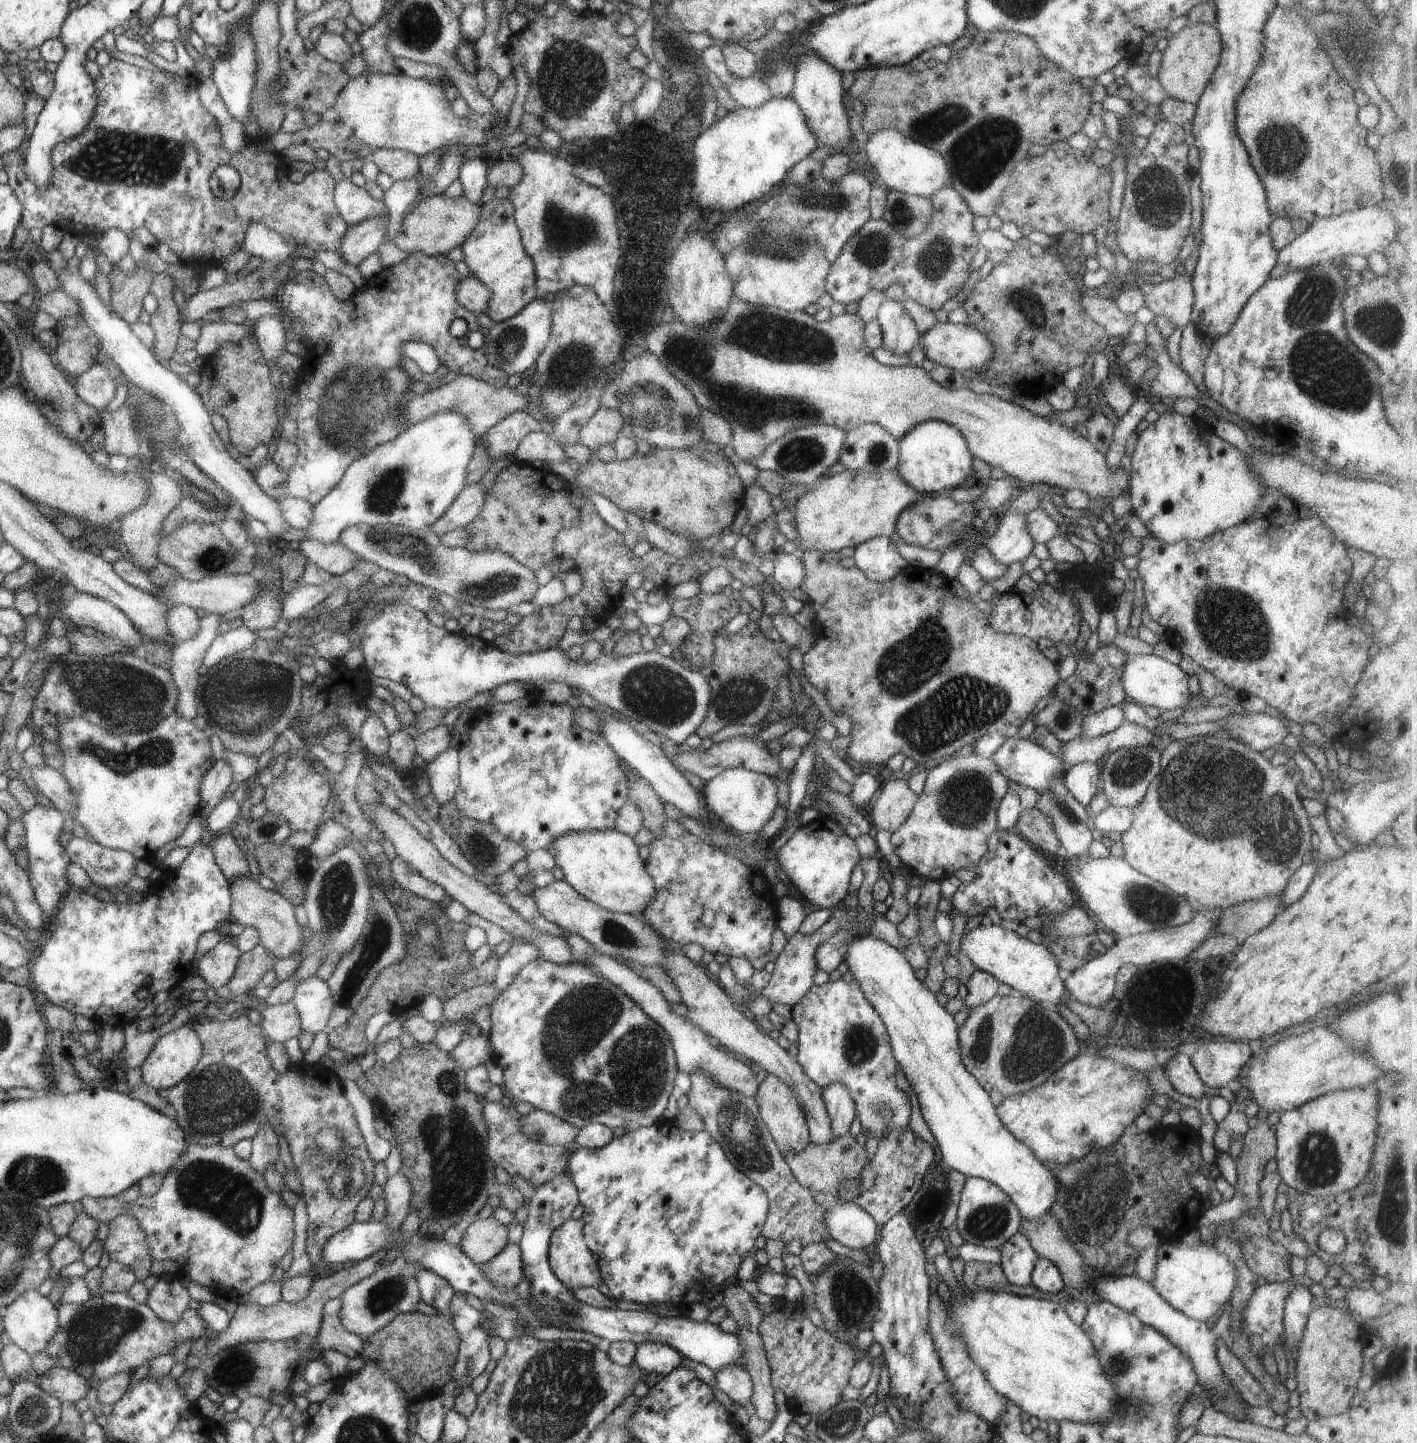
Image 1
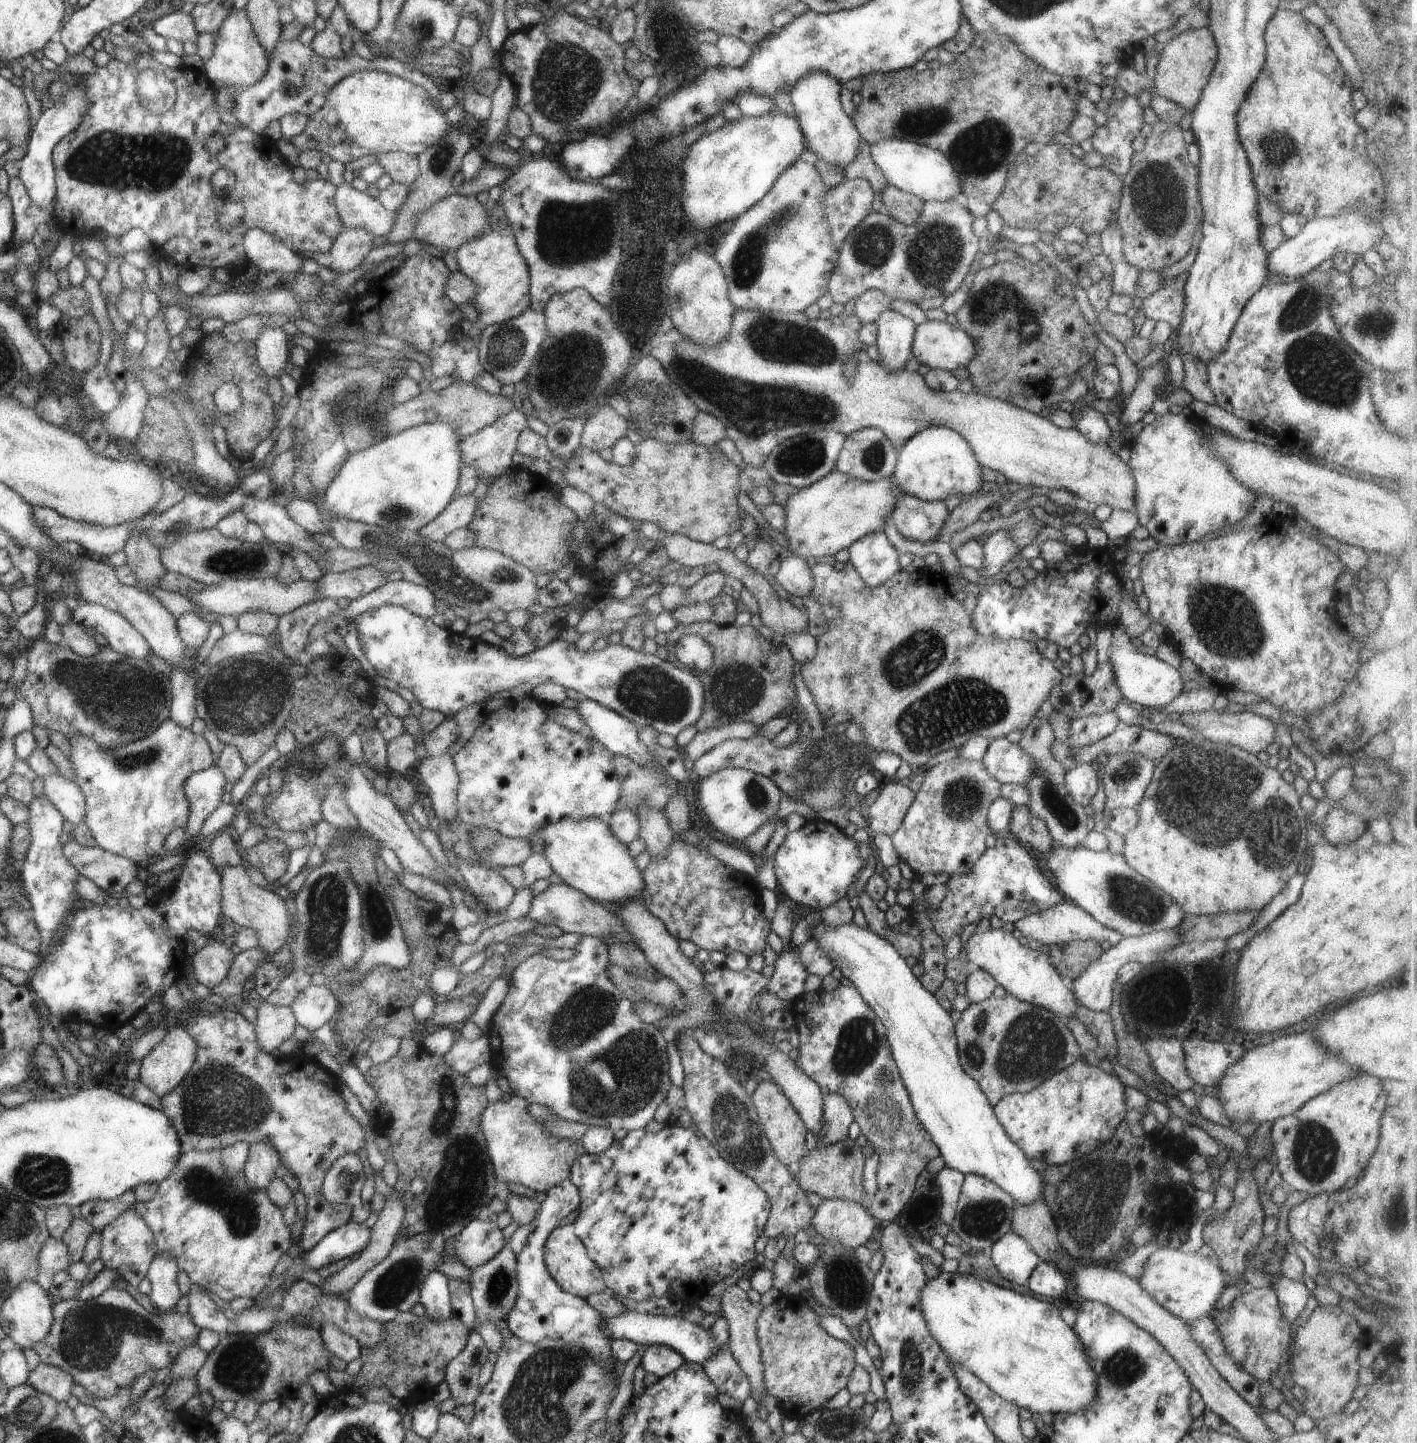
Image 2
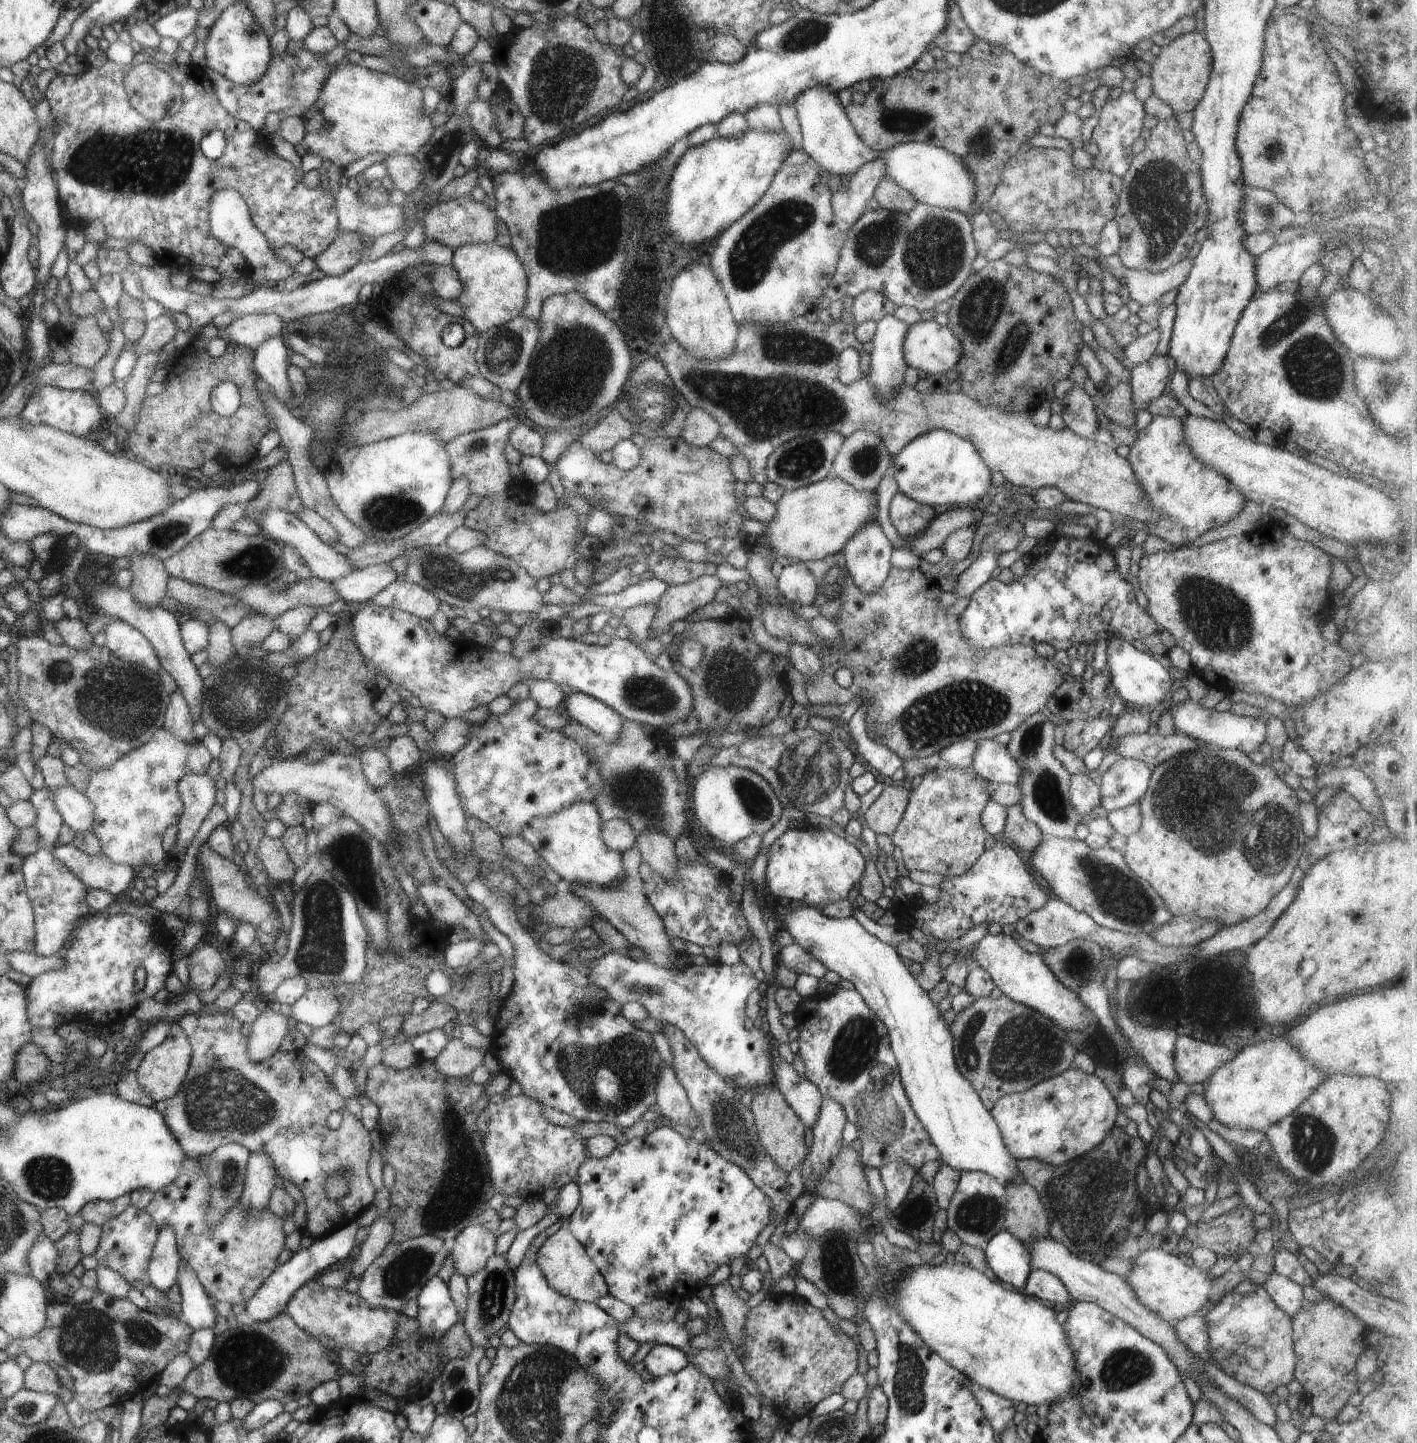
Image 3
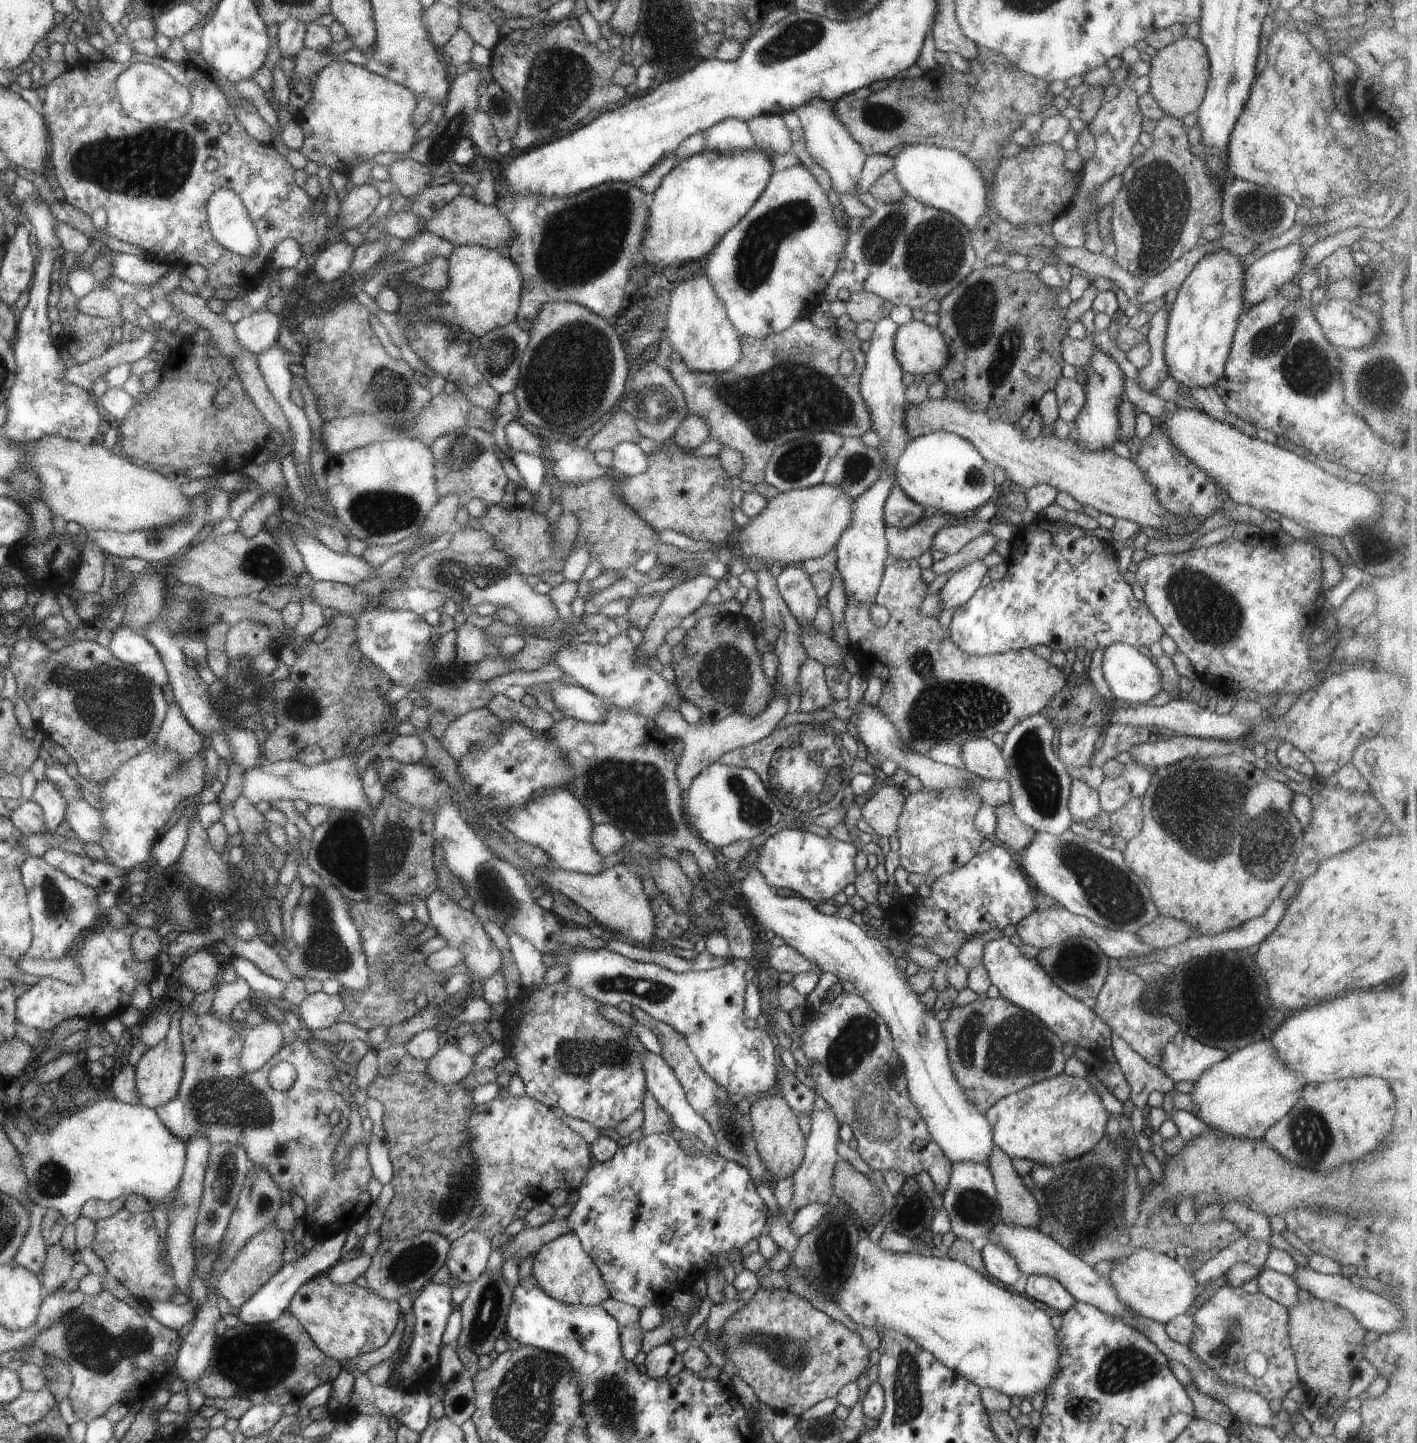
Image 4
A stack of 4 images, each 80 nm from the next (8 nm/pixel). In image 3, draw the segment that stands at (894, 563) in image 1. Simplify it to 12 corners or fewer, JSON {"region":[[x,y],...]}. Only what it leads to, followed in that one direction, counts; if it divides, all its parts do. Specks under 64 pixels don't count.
{"region":[[877,519],[845,544],[845,567],[866,593],[886,580],[892,550]]}

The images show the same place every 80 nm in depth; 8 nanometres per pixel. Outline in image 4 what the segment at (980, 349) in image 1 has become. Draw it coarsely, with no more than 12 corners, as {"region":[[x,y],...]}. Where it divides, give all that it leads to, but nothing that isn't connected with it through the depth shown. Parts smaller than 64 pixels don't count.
{"region":[[912,319],[893,341],[899,367],[932,378],[950,349],[937,326]]}

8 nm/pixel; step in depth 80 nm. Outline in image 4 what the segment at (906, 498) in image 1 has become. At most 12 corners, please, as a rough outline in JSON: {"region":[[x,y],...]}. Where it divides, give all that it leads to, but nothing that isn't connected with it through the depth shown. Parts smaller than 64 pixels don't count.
{"region":[[833,485],[779,493],[746,526],[750,566],[796,566],[837,545],[855,513]]}

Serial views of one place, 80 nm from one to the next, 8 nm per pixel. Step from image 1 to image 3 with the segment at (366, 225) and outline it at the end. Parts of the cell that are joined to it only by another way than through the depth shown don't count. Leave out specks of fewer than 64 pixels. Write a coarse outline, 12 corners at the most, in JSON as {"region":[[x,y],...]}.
{"region":[[341,232],[313,258],[327,277],[354,268],[366,248],[359,233]]}

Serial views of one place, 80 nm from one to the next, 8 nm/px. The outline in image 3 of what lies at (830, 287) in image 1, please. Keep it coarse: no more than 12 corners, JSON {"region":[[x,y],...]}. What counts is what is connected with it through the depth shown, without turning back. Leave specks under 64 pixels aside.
{"region":[[866,211],[824,295],[920,313],[973,273],[971,218]]}

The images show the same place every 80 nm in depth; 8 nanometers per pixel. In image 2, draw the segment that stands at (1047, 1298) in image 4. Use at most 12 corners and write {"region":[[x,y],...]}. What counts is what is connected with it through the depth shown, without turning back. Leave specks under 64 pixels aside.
{"region":[[1044,1260],[1024,1286],[1038,1296],[1064,1297],[1065,1276]]}

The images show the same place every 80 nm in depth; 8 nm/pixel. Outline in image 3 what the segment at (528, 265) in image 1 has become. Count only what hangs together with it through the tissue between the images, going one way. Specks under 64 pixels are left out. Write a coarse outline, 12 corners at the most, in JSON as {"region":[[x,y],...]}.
{"region":[[465,244],[451,265],[478,334],[522,316],[528,281],[511,248]]}

